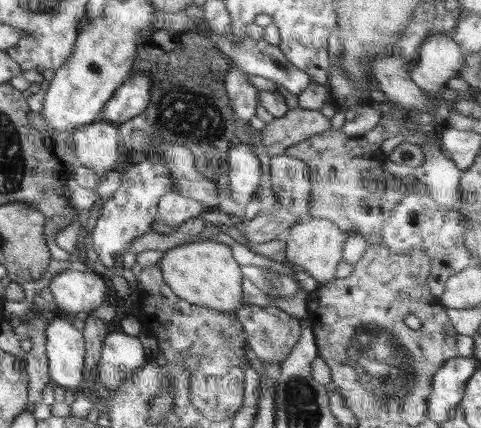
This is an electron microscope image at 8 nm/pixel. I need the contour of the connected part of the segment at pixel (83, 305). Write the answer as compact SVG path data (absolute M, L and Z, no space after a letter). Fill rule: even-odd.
M90 267L83 273L80 271L62 270L62 273L58 273L51 280L48 289L50 289L52 299L56 303L56 306L52 305L52 308L57 314L74 313L83 316L102 305L108 304L108 285L106 285L104 277L94 273Z

